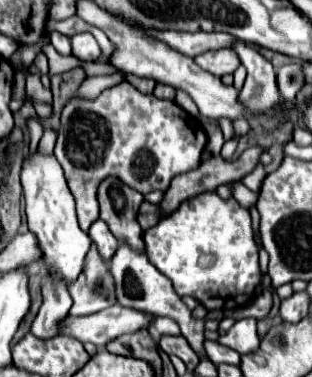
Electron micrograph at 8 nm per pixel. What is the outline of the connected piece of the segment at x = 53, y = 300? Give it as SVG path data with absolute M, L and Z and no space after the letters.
M44 277L42 285L42 307L30 327L30 331L40 339L50 339L58 335L58 321L64 319L72 307L72 297L64 281L52 281Z

